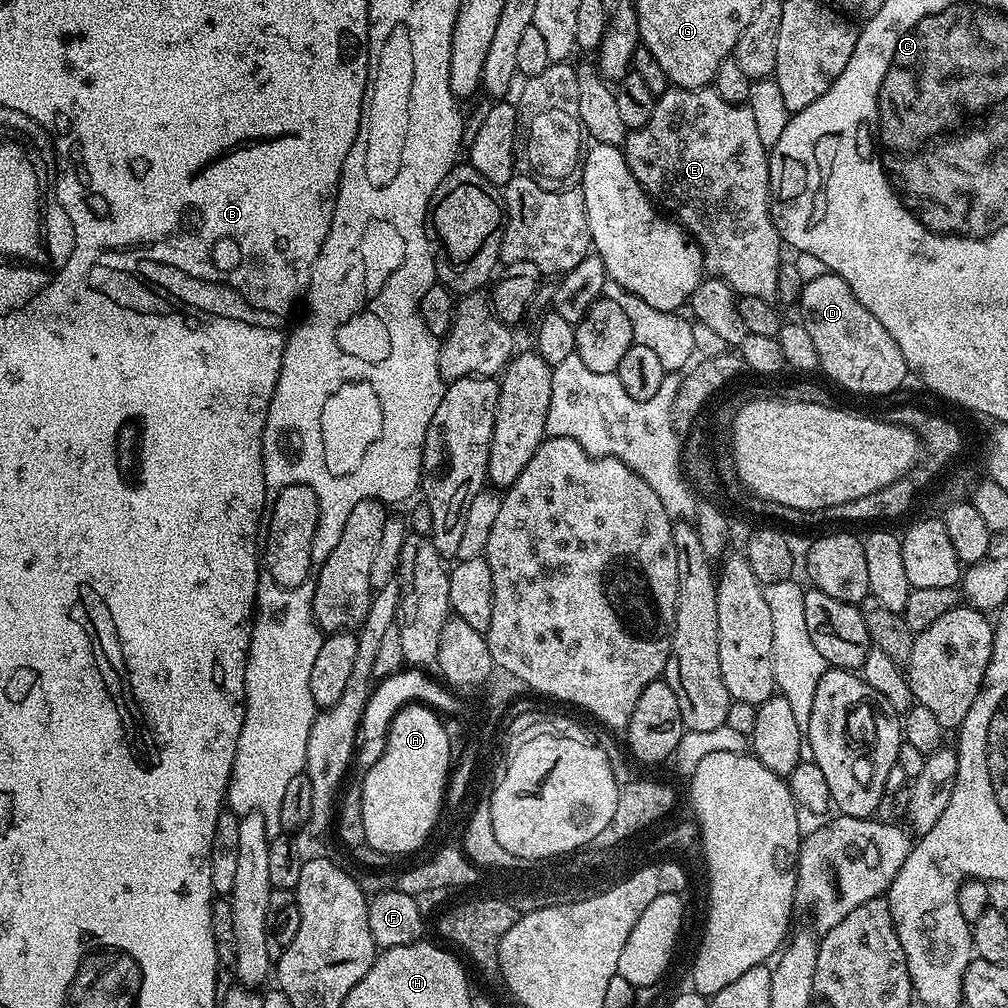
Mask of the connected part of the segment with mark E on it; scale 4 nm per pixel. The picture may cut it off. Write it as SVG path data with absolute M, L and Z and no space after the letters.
M712 86L706 88L669 87L667 92L657 95L654 114L650 114L650 122L646 122L646 126L629 131L628 136L624 139L622 151L628 163L628 169L634 174L634 178L638 178L644 191L661 209L671 213L676 223L699 244L700 252L704 255L704 270L709 277L724 280L740 296L753 296L771 301L777 299L778 274L782 263L782 257L780 257L782 241L772 221L772 191L770 190L770 170L768 169L770 152L769 149L762 146L761 140L758 139L758 129L754 127L754 110L750 110L747 103L731 104L726 102L726 98L722 98L722 94L718 94L715 87Z

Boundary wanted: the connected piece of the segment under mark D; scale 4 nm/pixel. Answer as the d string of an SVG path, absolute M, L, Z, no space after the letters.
M827 271L824 276L805 283L798 308L804 311L802 323L814 342L814 350L818 350L820 368L834 383L841 384L852 392L869 392L872 396L884 396L903 382L904 375L909 375L910 369L902 358L902 350L898 350L886 326L882 326L882 322L878 322L878 318L874 318L874 314L866 310L866 306L858 300L854 290L850 290L846 281L835 276L833 272Z

